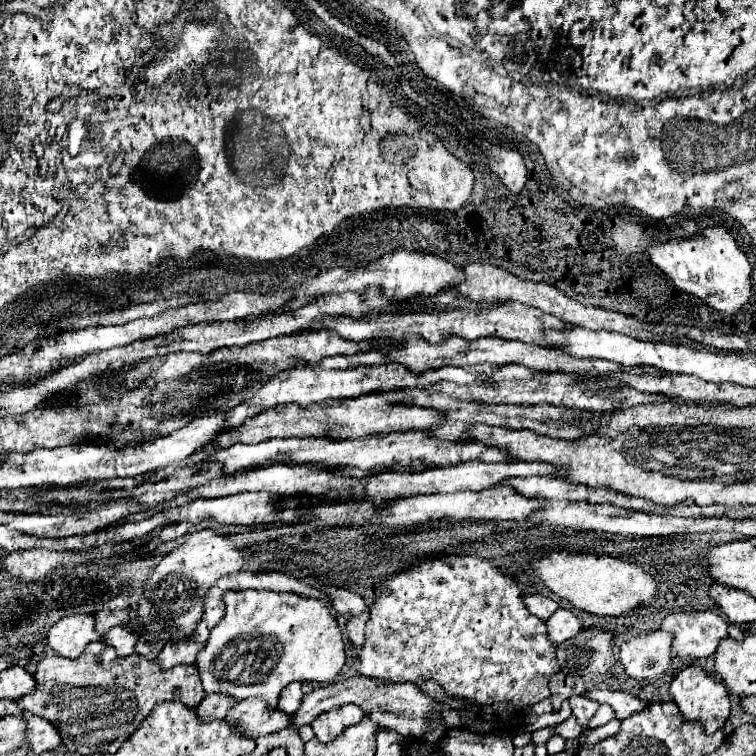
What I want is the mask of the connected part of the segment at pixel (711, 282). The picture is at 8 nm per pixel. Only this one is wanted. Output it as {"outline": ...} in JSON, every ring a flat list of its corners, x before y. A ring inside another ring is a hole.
{"outline":[[722,226,706,228,702,234,692,238,652,244,646,252,648,258,672,278,680,292,700,298,720,314,736,314,752,296,752,266,732,234]]}

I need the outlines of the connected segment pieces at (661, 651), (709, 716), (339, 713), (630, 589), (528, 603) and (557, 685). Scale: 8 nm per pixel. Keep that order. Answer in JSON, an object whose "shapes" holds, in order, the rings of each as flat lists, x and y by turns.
{"shapes":[[[662,630,626,640,618,652,624,672,634,680,660,676,668,670,670,658,670,634]],[[688,666,684,668,672,682,670,682,670,696,678,704,680,712,690,722,700,722,706,734,714,734,720,730,730,714,730,698,728,690,722,682,708,676,700,666]],[[344,704,344,706,338,706,334,710,328,710,328,712,322,712,314,722,312,722,312,728,314,728,314,734,320,742,330,742,334,740,344,728,352,726,352,724,358,724,362,720,364,712,360,706,354,706,354,704]],[[550,552,542,558,532,560,532,566,554,594,568,600,572,606,596,616,628,616,644,602,654,600,658,596,658,582,646,570,612,556,564,556,562,552]],[[540,594,524,596,524,606,526,606,534,616,538,616,540,620,548,620,548,618,556,612,556,608,558,608,558,604,556,604,554,600,550,600,550,598,546,598,546,596,540,596]],[[558,672,556,676,550,678,548,686,550,686,550,702,552,702,552,708,554,708,554,712,558,712,560,710,560,704,576,692,576,678,570,676,570,674]]]}

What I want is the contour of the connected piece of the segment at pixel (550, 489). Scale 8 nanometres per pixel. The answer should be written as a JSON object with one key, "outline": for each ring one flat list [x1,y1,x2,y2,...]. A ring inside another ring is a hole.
{"outline":[[532,476,532,478,506,478,500,484,516,488,518,494,524,494,526,498,544,498,544,500,554,500,554,498,570,498,572,486,570,482,550,478,550,476]]}

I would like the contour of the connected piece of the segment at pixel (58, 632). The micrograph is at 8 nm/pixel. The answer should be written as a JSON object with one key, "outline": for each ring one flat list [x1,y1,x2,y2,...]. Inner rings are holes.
{"outline":[[74,614,58,620,48,632,48,648,64,658,78,658,88,642,100,640,94,632,94,614]]}

